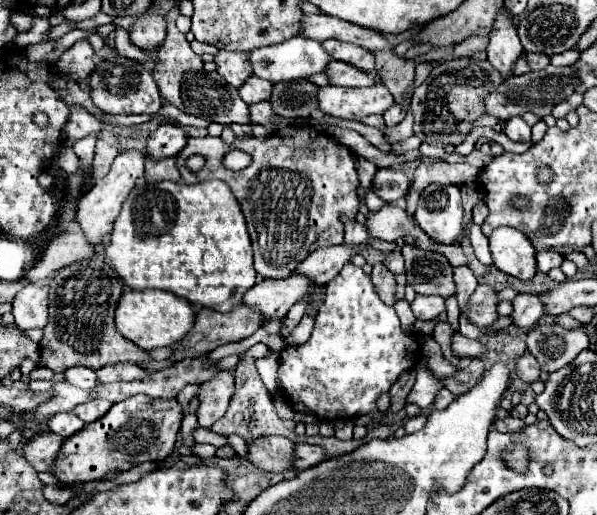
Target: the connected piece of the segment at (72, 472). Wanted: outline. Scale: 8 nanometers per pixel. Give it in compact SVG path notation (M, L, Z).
M144 394L126 398L124 402L114 404L104 418L86 424L86 430L80 430L80 434L66 438L52 474L64 482L88 482L100 480L114 468L126 470L126 466L134 466L146 460L162 462L174 452L182 418L184 408L176 398L168 398L168 402L164 402L164 398L148 398Z

